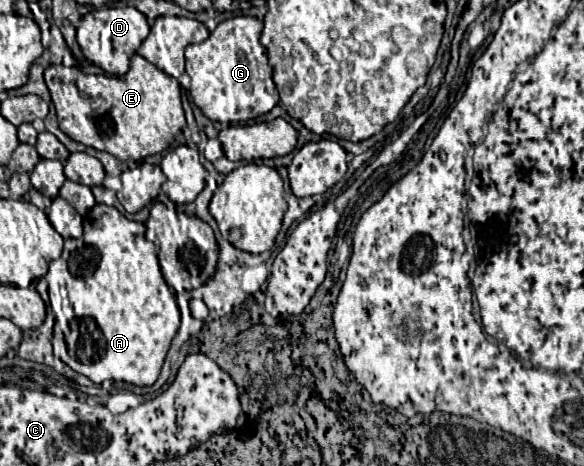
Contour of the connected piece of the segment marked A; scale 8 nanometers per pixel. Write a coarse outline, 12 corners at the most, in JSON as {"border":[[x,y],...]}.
{"border":[[84,216],[48,266],[66,364],[152,386],[180,310],[146,226]]}

